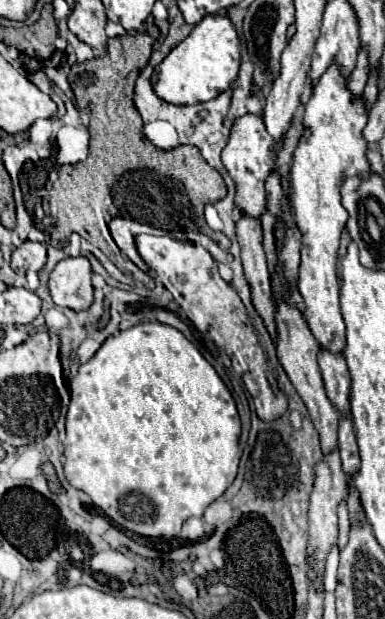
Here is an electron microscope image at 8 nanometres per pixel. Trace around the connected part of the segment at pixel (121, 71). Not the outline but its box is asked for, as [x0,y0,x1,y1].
[42,34,226,275]

